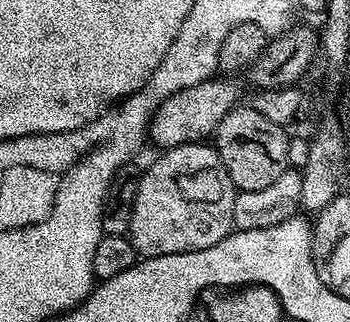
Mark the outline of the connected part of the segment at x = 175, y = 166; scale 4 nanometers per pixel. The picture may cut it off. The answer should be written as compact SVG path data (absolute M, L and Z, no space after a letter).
M192 142L191 144L176 146L170 150L158 153L156 156L158 158L149 167L147 165L144 167L139 180L139 192L135 192L135 208L131 212L131 228L127 235L129 243L135 247L141 258L158 258L159 256L171 256L172 254L199 252L203 248L211 248L212 246L220 247L224 243L225 237L234 229L233 209L235 208L238 191L234 187L231 176L227 176L227 168L223 164L223 160L218 156L216 149L209 144Z

